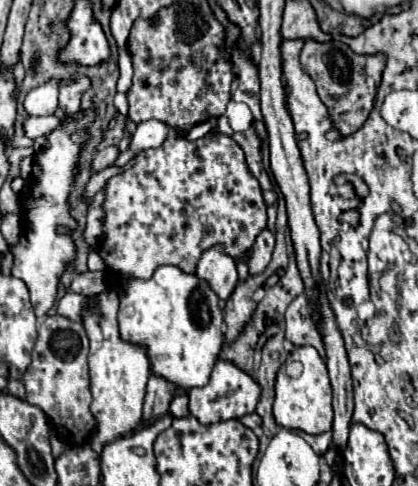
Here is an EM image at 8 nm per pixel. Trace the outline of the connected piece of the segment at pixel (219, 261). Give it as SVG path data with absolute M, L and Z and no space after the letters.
M217 243L217 247L209 247L197 263L197 275L205 279L211 289L219 295L221 303L229 299L237 285L237 265L231 255L225 255L225 249Z

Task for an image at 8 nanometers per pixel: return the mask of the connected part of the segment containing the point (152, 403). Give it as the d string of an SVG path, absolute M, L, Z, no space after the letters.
M151 375L149 381L147 381L147 397L145 397L145 405L143 405L143 421L153 423L153 421L161 419L167 413L169 403L171 403L173 397L175 397L173 383L169 383L165 377Z

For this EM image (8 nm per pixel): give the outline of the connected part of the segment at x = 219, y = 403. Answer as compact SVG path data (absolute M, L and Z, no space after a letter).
M219 359L211 373L211 381L205 387L189 389L187 395L191 415L197 417L199 423L209 425L227 419L241 419L243 415L253 413L257 407L257 399L261 397L261 387L257 387L257 381L247 371L241 371L233 361Z

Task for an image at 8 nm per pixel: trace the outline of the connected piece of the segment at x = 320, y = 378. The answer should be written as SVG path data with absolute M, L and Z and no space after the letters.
M309 345L297 347L289 354L284 365L285 367L281 367L277 373L277 383L275 383L275 403L273 403L275 421L281 427L305 431L309 435L319 435L319 433L331 431L331 425L333 425L333 409L331 409L333 391L331 391L325 361L317 353L317 349L309 347Z

